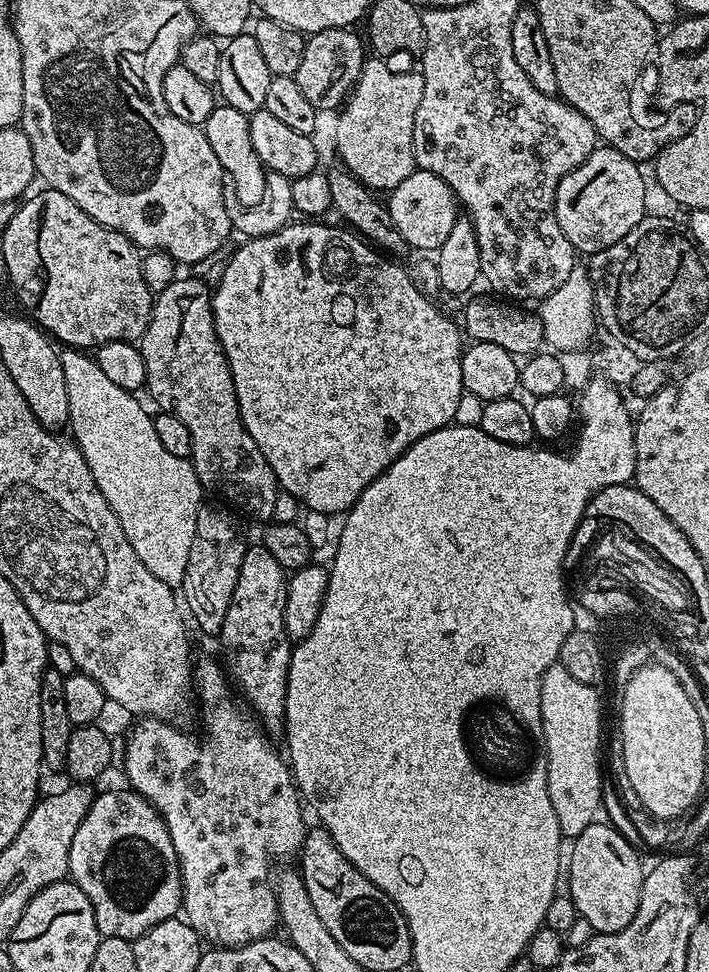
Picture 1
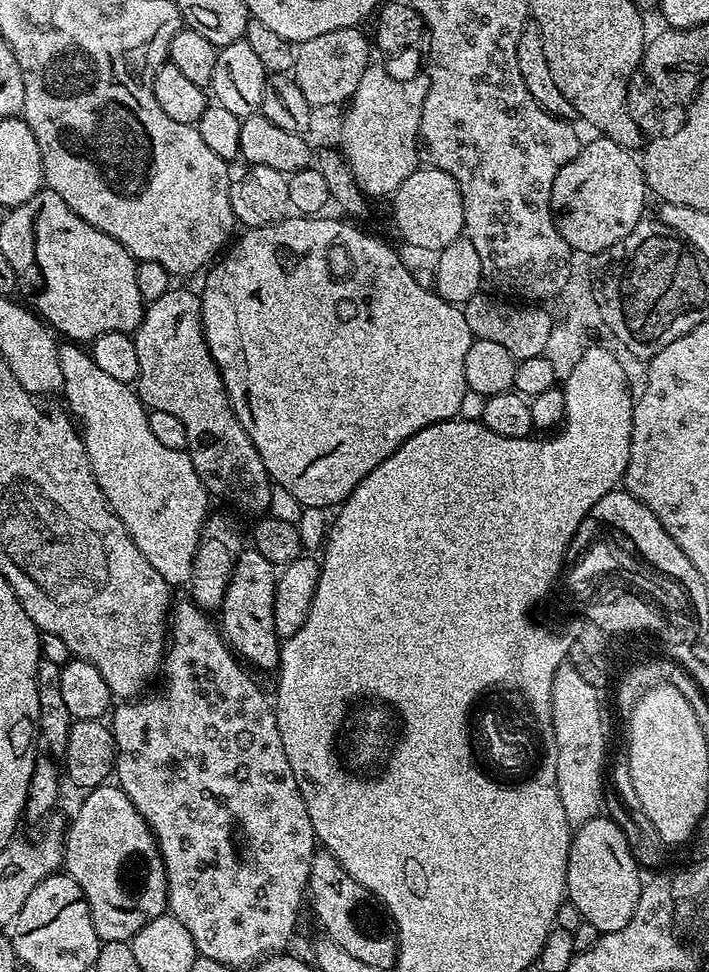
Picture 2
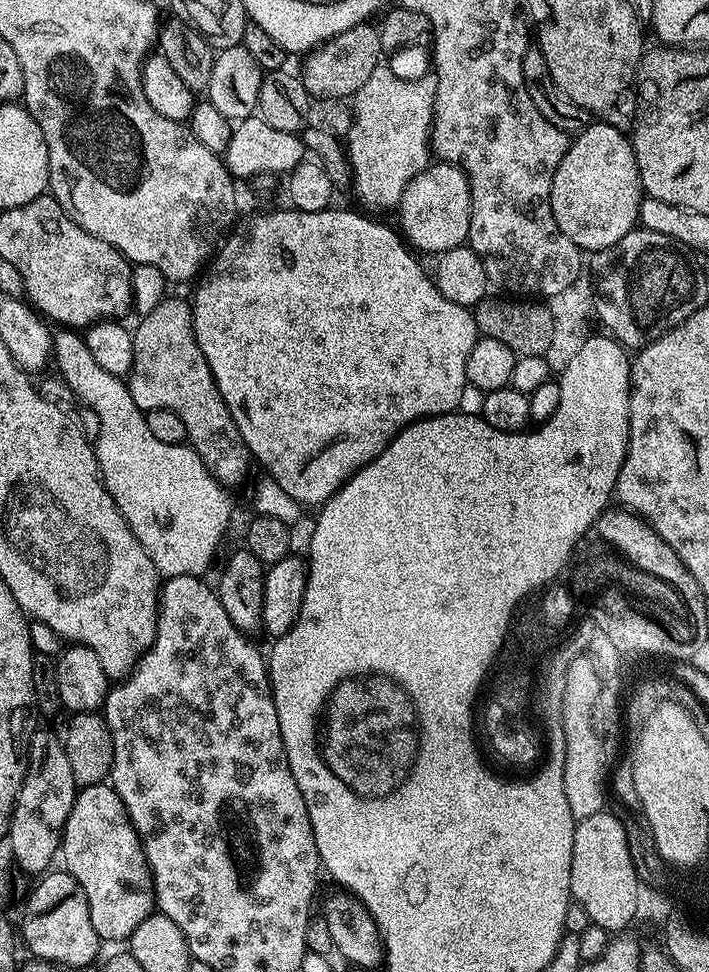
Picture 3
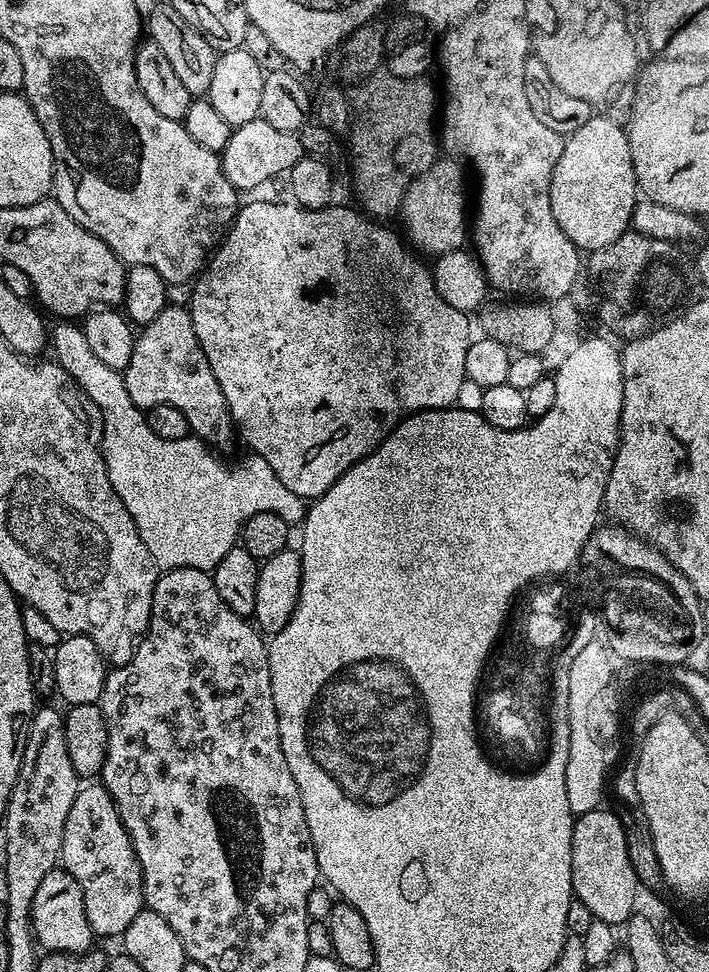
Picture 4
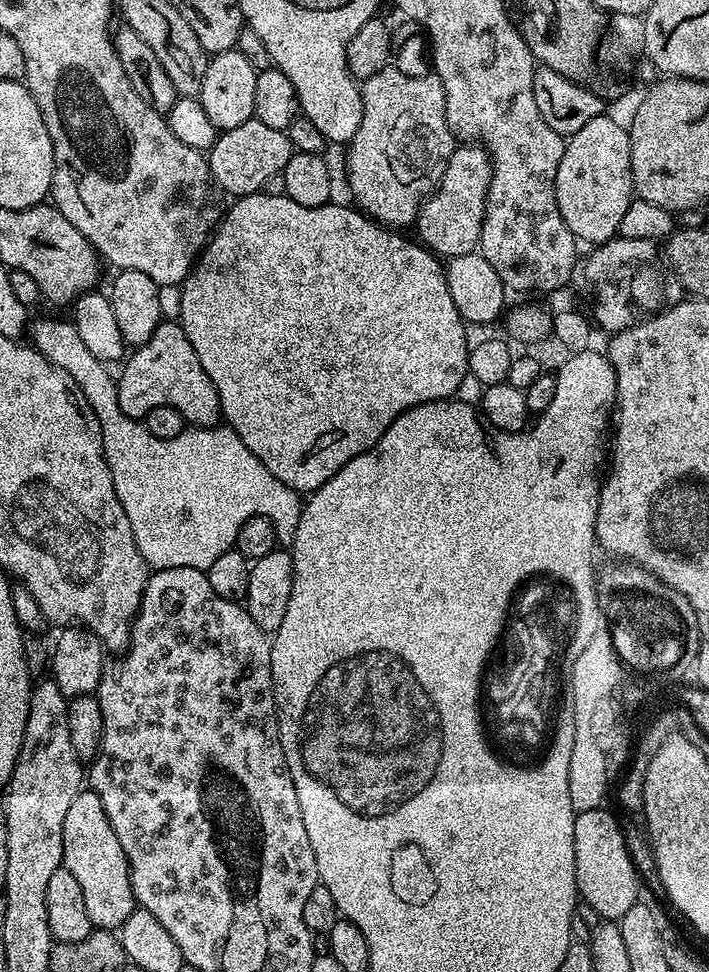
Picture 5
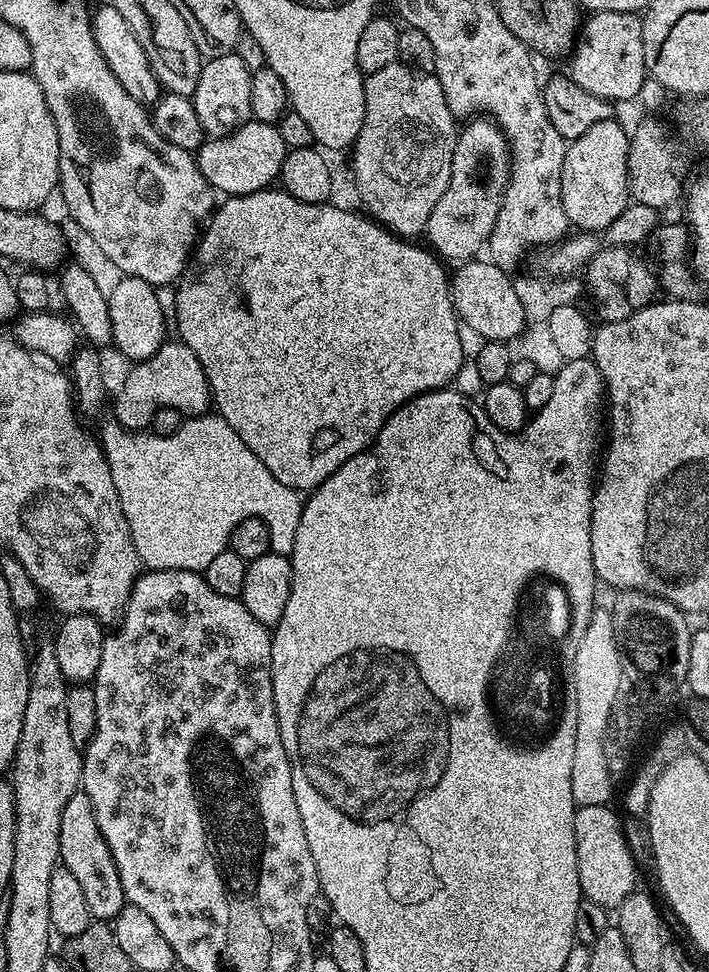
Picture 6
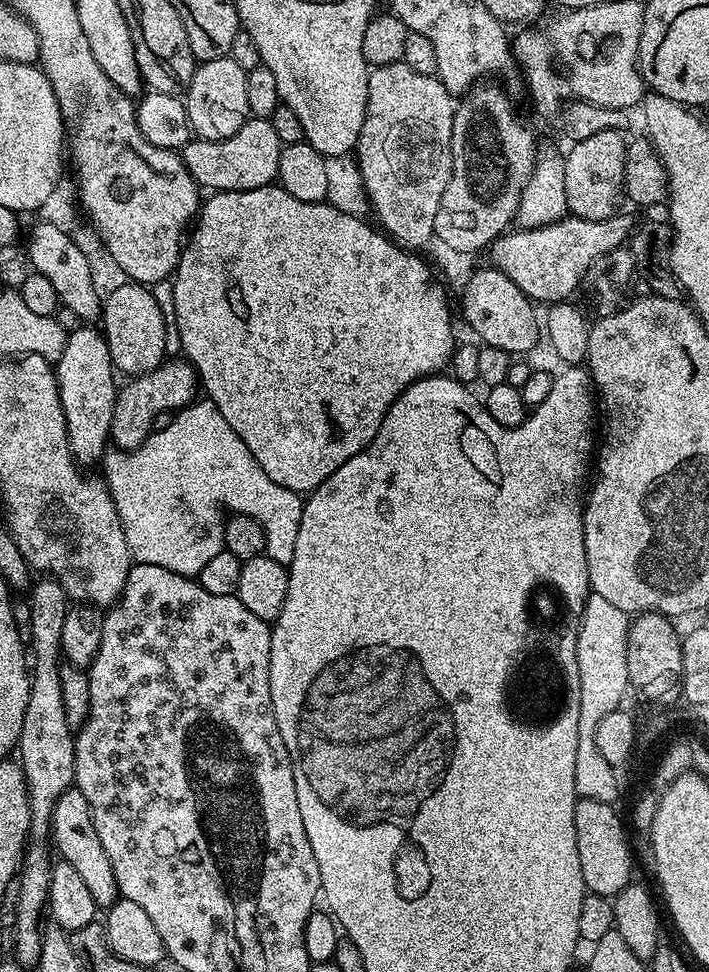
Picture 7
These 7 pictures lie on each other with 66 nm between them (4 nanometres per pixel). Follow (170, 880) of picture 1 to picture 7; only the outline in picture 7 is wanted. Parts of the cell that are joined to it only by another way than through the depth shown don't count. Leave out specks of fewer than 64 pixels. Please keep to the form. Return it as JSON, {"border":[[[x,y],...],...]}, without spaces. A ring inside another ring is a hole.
{"border":[[[75,786],[67,788],[54,806],[50,821],[50,840],[56,843],[56,848],[60,851],[59,859],[70,862],[70,866],[74,866],[74,871],[81,876],[97,909],[111,908],[120,896],[114,878],[114,866],[110,866],[110,858],[106,858],[106,850],[102,850],[102,842],[94,830],[94,818],[90,814],[86,797]]]}

